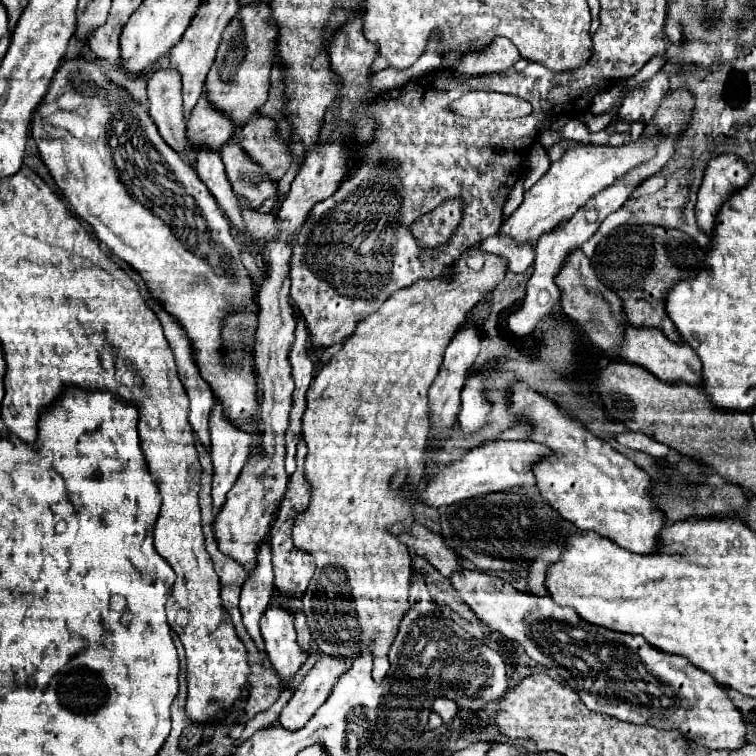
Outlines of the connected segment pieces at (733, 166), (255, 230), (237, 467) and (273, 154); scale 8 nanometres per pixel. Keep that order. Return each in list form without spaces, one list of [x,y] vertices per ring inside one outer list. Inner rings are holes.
[[[733,154],[717,156],[709,162],[695,204],[697,224],[709,238],[713,238],[713,228],[723,202],[745,188],[749,180],[751,176],[747,166]]]
[[[239,198],[241,204],[241,216],[245,220],[245,230],[255,238],[255,240],[267,240],[275,234],[275,216],[261,212],[253,206],[249,206],[249,202],[245,198]]]
[[[215,400],[215,404],[213,404],[209,430],[211,430],[211,460],[213,460],[213,490],[211,490],[211,496],[213,496],[213,504],[217,508],[221,508],[223,502],[225,502],[225,494],[233,488],[233,484],[237,482],[237,476],[241,474],[243,466],[249,460],[249,444],[253,444],[253,440],[261,438],[261,430],[241,432],[241,428],[237,428],[231,420],[225,420],[225,408],[223,408],[221,400]]]
[[[255,116],[251,118],[245,128],[241,130],[237,142],[241,142],[241,148],[243,152],[263,168],[263,172],[267,174],[269,180],[277,182],[289,168],[289,162],[291,162],[291,156],[289,156],[289,148],[279,140],[279,136],[275,134],[275,122],[269,120],[269,118],[263,118],[263,116]]]

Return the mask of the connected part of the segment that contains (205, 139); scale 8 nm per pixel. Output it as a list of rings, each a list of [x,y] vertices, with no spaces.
[[[201,96],[187,120],[187,142],[191,144],[191,148],[197,150],[197,144],[205,144],[205,148],[219,150],[221,144],[229,142],[233,136],[233,124],[229,124],[229,120],[221,116],[221,112],[211,110],[207,98]]]

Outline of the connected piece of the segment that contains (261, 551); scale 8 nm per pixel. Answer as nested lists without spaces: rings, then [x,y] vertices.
[[[265,540],[257,548],[257,564],[253,572],[249,572],[249,578],[245,580],[241,588],[241,614],[243,624],[251,638],[255,640],[257,648],[263,650],[263,638],[259,632],[259,618],[265,612],[265,608],[273,602],[275,590],[273,590],[273,570],[271,570],[271,552],[269,552],[269,540]]]

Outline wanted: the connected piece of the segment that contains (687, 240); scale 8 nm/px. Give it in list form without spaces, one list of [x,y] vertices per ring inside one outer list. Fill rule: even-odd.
[[[649,224],[621,226],[613,230],[597,244],[593,256],[597,276],[623,300],[623,308],[631,326],[657,328],[677,344],[681,344],[683,340],[677,328],[671,324],[671,318],[667,316],[665,298],[675,284],[697,276],[697,272],[701,272],[703,262],[705,250],[691,236],[679,230],[667,230]]]

